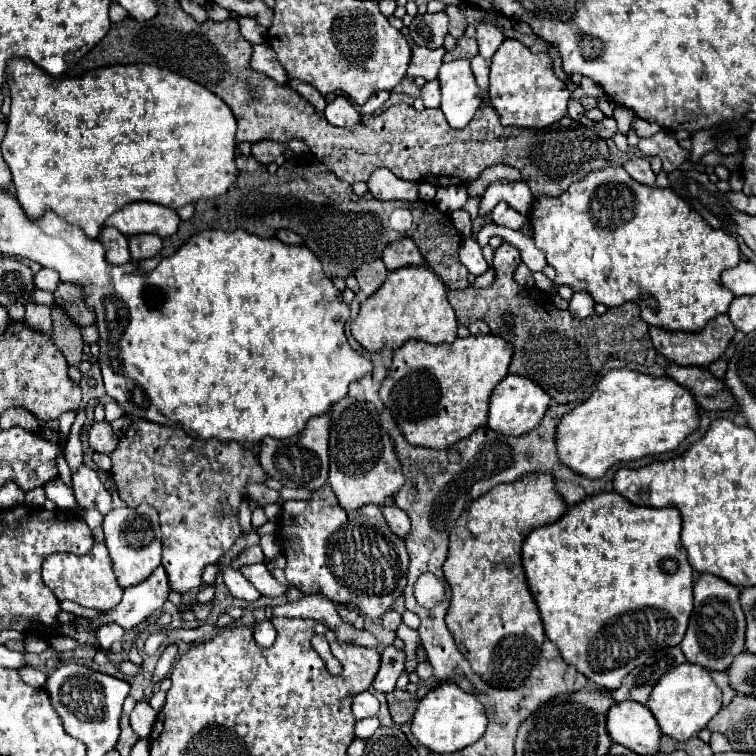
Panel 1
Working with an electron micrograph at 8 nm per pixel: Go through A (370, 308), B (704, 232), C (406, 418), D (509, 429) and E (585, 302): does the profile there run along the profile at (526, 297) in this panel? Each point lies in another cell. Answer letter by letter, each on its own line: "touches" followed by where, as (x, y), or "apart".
A: touches (452, 307)
B: touches (638, 309)
C: touches (510, 343)
D: touches (534, 383)
E: touches (578, 317)

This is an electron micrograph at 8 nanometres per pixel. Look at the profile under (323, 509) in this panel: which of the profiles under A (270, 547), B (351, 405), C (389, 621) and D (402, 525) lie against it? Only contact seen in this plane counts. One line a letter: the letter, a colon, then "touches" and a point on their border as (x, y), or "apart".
A: touches (278, 543)
B: touches (347, 509)
C: touches (385, 613)
D: touches (390, 527)

